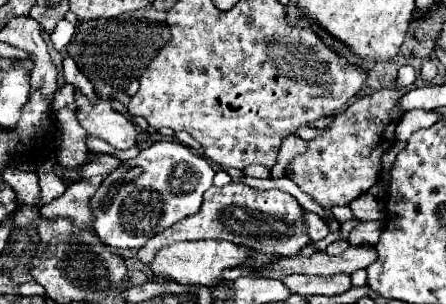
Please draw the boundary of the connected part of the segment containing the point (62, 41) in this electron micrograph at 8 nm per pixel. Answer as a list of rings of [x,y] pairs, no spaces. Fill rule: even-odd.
[[[66,19],[58,21],[50,38],[56,50],[61,51],[76,34],[76,25],[69,23]]]

